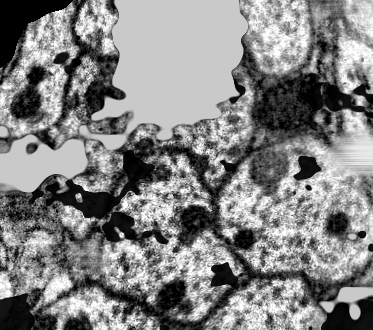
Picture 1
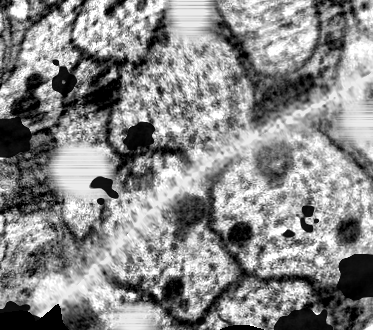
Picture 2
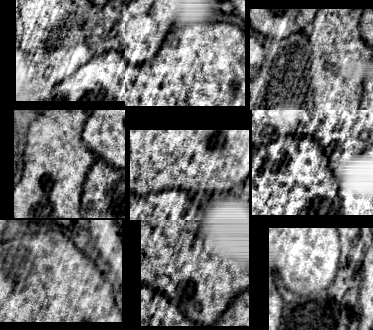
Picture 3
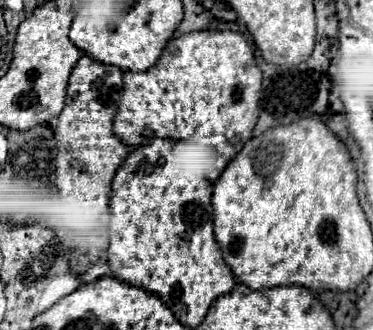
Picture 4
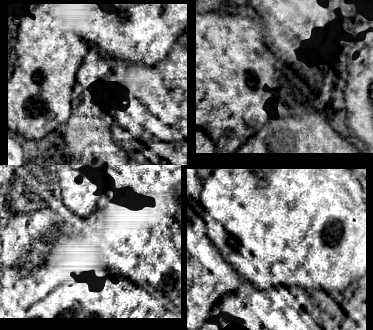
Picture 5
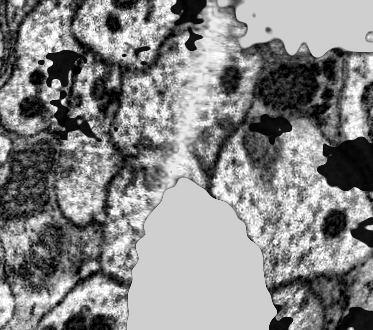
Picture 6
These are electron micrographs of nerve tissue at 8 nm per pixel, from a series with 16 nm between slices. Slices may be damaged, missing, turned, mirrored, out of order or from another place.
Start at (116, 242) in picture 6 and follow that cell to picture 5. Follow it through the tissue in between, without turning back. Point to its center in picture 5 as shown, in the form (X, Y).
(158, 224)

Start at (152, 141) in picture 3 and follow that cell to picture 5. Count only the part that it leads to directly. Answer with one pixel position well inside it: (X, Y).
(281, 205)

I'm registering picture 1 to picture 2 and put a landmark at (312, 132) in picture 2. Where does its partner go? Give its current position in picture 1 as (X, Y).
(312, 138)

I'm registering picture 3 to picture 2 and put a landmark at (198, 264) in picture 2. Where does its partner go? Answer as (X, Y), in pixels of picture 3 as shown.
(214, 267)

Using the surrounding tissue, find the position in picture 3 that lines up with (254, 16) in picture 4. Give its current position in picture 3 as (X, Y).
(275, 239)

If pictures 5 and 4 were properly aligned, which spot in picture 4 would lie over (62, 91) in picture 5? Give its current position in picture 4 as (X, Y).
(56, 87)

